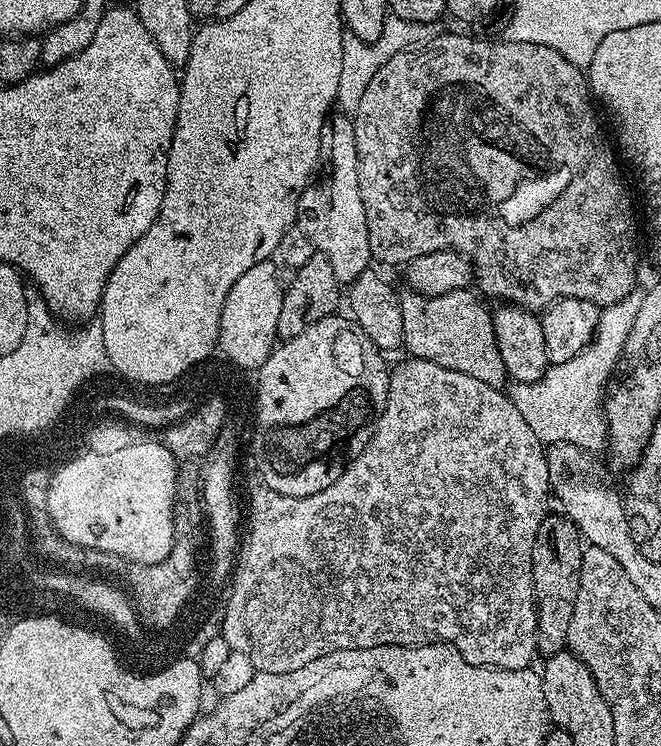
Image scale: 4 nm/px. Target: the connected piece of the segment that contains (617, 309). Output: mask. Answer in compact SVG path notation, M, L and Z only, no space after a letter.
M633 294L627 296L622 302L607 305L600 313L595 338L579 354L570 358L570 362L552 364L537 384L516 384L513 387L514 390L511 389L510 395L514 406L518 406L518 414L526 418L526 426L530 426L530 430L534 430L536 437L545 445L572 444L588 454L600 452L603 448L605 451L608 426L603 407L606 403L606 389L609 387L608 379L611 378L616 363L619 360L621 363L624 356L626 338L634 326L634 318L638 318L641 301L639 295Z

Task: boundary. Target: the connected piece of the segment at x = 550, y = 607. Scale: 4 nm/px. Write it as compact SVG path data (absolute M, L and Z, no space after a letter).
M563 514L545 516L538 528L533 552L533 594L536 598L536 650L547 658L565 651L570 634L570 618L574 618L574 602L578 598L578 582L582 578L585 545L578 526Z

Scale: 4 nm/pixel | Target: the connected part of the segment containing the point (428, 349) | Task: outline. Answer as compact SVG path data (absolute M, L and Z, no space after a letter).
M463 288L437 296L423 296L411 290L405 293L400 296L403 347L409 348L413 357L470 374L478 378L478 382L486 382L486 386L505 387L504 380L507 381L509 375L498 350L492 312L484 309L485 301L475 291Z

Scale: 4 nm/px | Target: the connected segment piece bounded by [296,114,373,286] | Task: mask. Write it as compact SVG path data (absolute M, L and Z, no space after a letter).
M336 114L326 124L326 164L328 177L320 185L304 189L296 207L298 227L314 242L317 253L328 259L334 278L347 286L369 271L373 263L370 238L366 230L366 206L358 190L358 146L354 138L354 120L348 114Z

